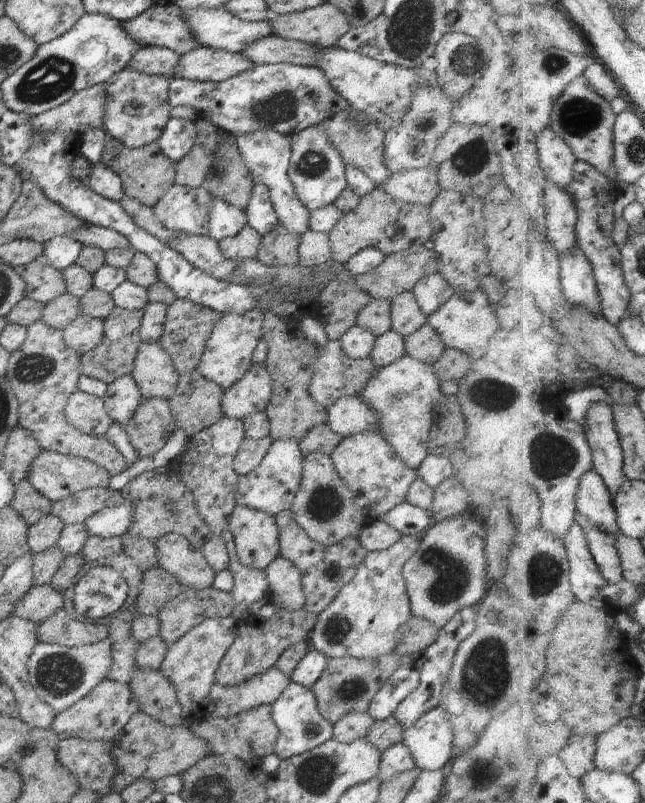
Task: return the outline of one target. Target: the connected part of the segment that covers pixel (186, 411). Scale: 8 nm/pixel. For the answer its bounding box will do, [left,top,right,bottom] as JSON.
[168,370,225,437]

